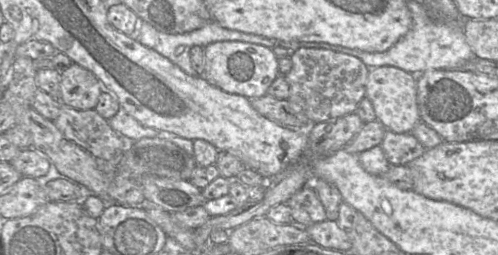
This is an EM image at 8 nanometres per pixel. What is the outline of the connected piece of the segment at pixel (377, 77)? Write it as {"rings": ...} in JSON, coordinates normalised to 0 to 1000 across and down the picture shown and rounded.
{"rings":[[[789,259],[741,271],[733,376],[743,392],[757,471],[791,522],[823,522],[845,475],[837,412],[837,310],[825,286]]]}

